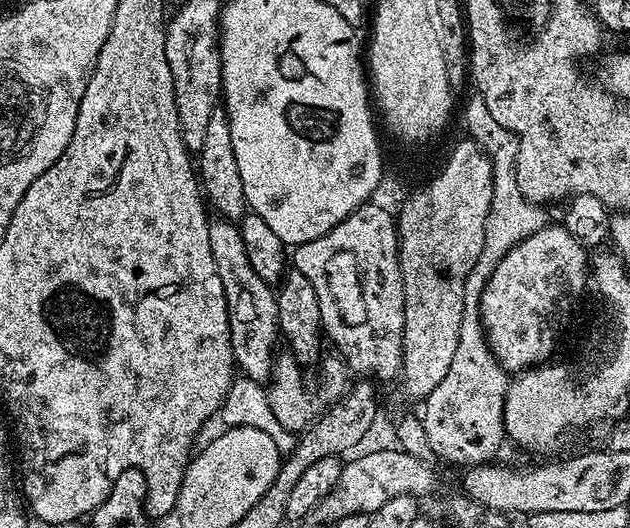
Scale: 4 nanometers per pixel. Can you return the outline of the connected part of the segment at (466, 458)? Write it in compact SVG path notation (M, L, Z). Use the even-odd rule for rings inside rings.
M472 94L471 99L468 101L465 107L465 125L468 129L466 131L468 136L474 140L474 142L480 145L482 151L486 155L490 156L492 161L492 173L493 173L493 189L492 189L492 201L491 209L488 211L487 222L484 225L484 237L483 241L483 253L479 253L479 261L475 265L475 269L467 277L465 282L465 308L463 309L463 325L459 327L459 346L455 348L455 357L451 360L451 365L447 369L447 377L443 377L443 381L439 381L439 385L435 385L435 389L431 389L431 393L424 399L423 407L425 407L425 415L420 416L420 421L427 431L428 444L431 445L431 449L434 451L436 458L445 463L458 463L461 466L461 469L468 469L471 467L476 467L482 463L487 463L493 460L496 460L498 457L497 454L501 451L501 442L506 442L507 436L505 433L505 395L509 391L509 385L511 382L510 376L501 368L499 361L496 357L493 356L493 351L489 348L488 341L485 340L485 329L481 325L481 308L479 306L481 301L481 294L483 289L487 285L487 281L491 277L491 273L494 269L497 268L498 261L505 256L510 249L512 249L515 244L521 239L526 239L527 236L532 235L533 232L537 231L543 226L543 219L540 219L537 216L538 208L531 205L527 200L522 196L522 191L519 189L518 185L518 173L517 173L517 155L518 155L518 141L513 133L510 130L504 129L503 125L500 125L499 121L495 120L495 117L491 115L491 111L487 109L486 102L483 101L481 95Z

